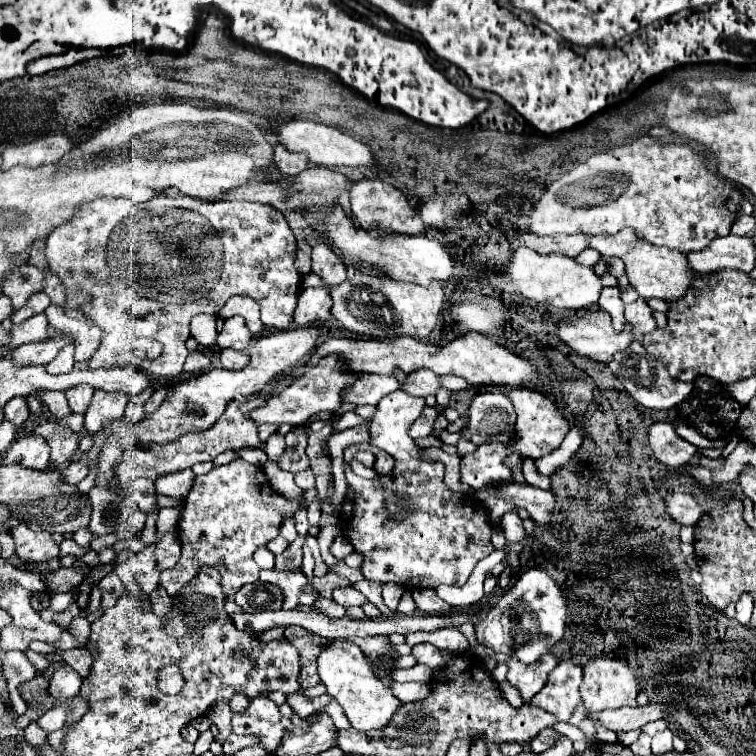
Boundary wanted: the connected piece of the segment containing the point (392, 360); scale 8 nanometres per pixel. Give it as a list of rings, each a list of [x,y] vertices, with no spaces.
[[[467,332],[451,344],[445,346],[433,346],[423,340],[413,340],[409,336],[399,338],[383,338],[383,340],[363,340],[363,338],[331,338],[325,340],[315,354],[309,358],[305,366],[301,366],[301,372],[311,370],[323,356],[327,354],[341,354],[349,368],[355,372],[377,372],[377,374],[393,374],[395,368],[401,368],[405,374],[425,368],[435,374],[453,374],[459,378],[465,378],[471,386],[481,384],[509,384],[509,386],[537,386],[539,376],[535,372],[535,364],[519,358],[517,354],[509,352],[505,346],[481,336],[479,332]]]

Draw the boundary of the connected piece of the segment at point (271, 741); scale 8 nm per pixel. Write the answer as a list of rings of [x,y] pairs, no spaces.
[[[267,696],[251,698],[245,714],[233,714],[231,726],[233,734],[237,736],[259,736],[261,738],[259,744],[269,754],[277,750],[283,738],[279,708]]]

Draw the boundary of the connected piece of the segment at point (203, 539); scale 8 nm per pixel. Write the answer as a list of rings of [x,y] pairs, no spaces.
[[[237,458],[229,464],[213,466],[209,474],[195,478],[179,520],[179,540],[183,548],[181,558],[173,568],[161,572],[161,586],[169,596],[175,596],[205,564],[221,572],[221,586],[227,596],[237,594],[243,584],[259,580],[259,566],[253,560],[253,552],[279,534],[285,514],[291,516],[307,506],[305,492],[295,500],[287,500],[283,492],[273,492],[265,472],[259,470],[263,468]]]

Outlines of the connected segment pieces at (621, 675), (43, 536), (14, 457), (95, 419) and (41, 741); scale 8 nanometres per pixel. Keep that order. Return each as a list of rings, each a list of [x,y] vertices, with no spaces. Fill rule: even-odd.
[[[593,658],[583,666],[583,682],[581,682],[581,698],[583,704],[589,712],[599,712],[607,708],[623,708],[623,706],[635,706],[635,696],[639,692],[639,682],[633,670],[625,660],[615,660],[615,658]]]
[[[25,522],[15,528],[15,544],[21,560],[41,562],[59,556],[59,546],[51,540],[49,532],[33,532]]]
[[[25,434],[17,438],[5,452],[3,464],[21,464],[33,470],[45,470],[49,466],[49,446],[37,434]]]
[[[95,390],[93,400],[85,412],[85,428],[95,434],[107,420],[119,418],[125,412],[129,396],[123,392],[101,392]]]
[[[36,721],[31,722],[26,728],[23,729],[24,731],[24,738],[31,744],[35,746],[38,750],[40,750],[43,745],[48,743],[47,741],[47,733],[45,733],[39,726],[37,725]]]

